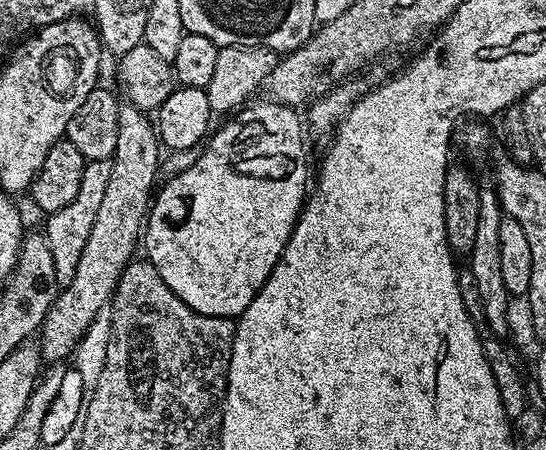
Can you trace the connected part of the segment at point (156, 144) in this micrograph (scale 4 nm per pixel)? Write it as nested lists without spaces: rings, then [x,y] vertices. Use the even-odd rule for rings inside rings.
[[[132,105],[120,106],[117,147],[112,157],[109,183],[106,184],[94,223],[86,234],[75,264],[75,277],[62,288],[46,313],[39,328],[43,335],[41,353],[47,357],[70,358],[85,336],[96,324],[99,310],[114,298],[124,267],[131,263],[137,239],[141,237],[148,216],[155,179],[159,169],[161,142],[156,126],[142,110]]]

